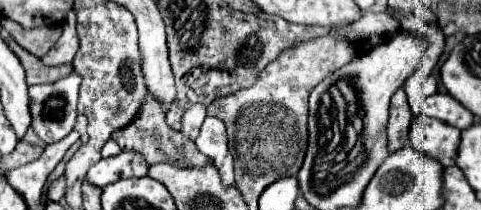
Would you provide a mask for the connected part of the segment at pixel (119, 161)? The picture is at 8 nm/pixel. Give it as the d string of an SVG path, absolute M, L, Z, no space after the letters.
M121 152L117 156L99 160L95 166L89 168L87 172L87 182L93 186L107 186L115 180L121 178L133 178L133 176L147 176L147 162L139 160L139 156L135 156L135 152Z

